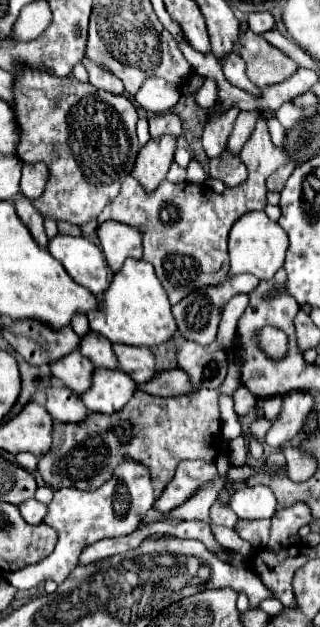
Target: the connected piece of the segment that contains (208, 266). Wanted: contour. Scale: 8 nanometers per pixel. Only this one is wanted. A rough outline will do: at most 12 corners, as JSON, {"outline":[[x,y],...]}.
{"outline":[[262,117],[222,193],[126,177],[98,221],[134,225],[170,303],[220,285],[228,233],[284,165]]}

